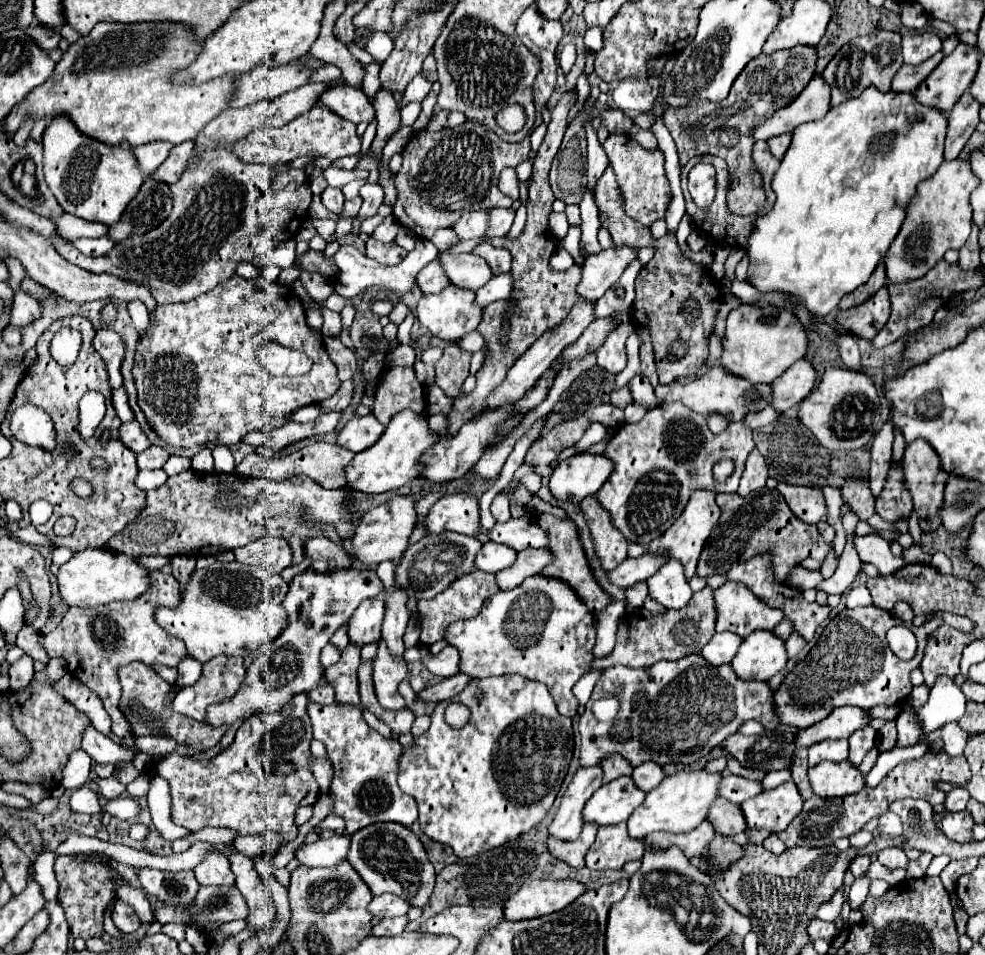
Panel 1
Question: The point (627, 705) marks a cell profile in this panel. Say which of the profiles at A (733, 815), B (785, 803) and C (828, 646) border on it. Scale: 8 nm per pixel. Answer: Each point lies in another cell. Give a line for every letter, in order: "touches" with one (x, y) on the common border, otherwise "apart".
A: apart
B: apart
C: touches (776, 707)

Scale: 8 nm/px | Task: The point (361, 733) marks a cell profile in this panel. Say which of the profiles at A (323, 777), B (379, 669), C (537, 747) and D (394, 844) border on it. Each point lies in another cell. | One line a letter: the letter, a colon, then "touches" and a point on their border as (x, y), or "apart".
A: touches (333, 773)
B: apart
C: touches (402, 790)
D: touches (382, 821)

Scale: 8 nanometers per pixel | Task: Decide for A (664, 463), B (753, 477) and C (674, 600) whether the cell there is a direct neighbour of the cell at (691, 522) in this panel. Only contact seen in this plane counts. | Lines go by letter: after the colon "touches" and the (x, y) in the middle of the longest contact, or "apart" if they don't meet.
A: touches (682, 512)
B: apart
C: touches (683, 565)

